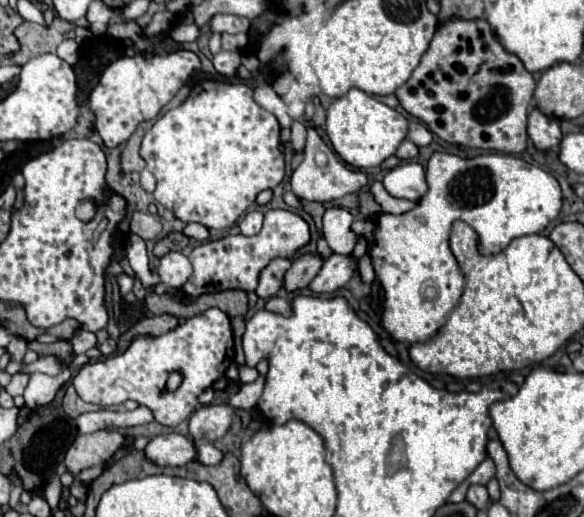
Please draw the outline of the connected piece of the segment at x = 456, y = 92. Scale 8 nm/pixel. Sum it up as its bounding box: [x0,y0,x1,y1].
[395,18,533,154]

